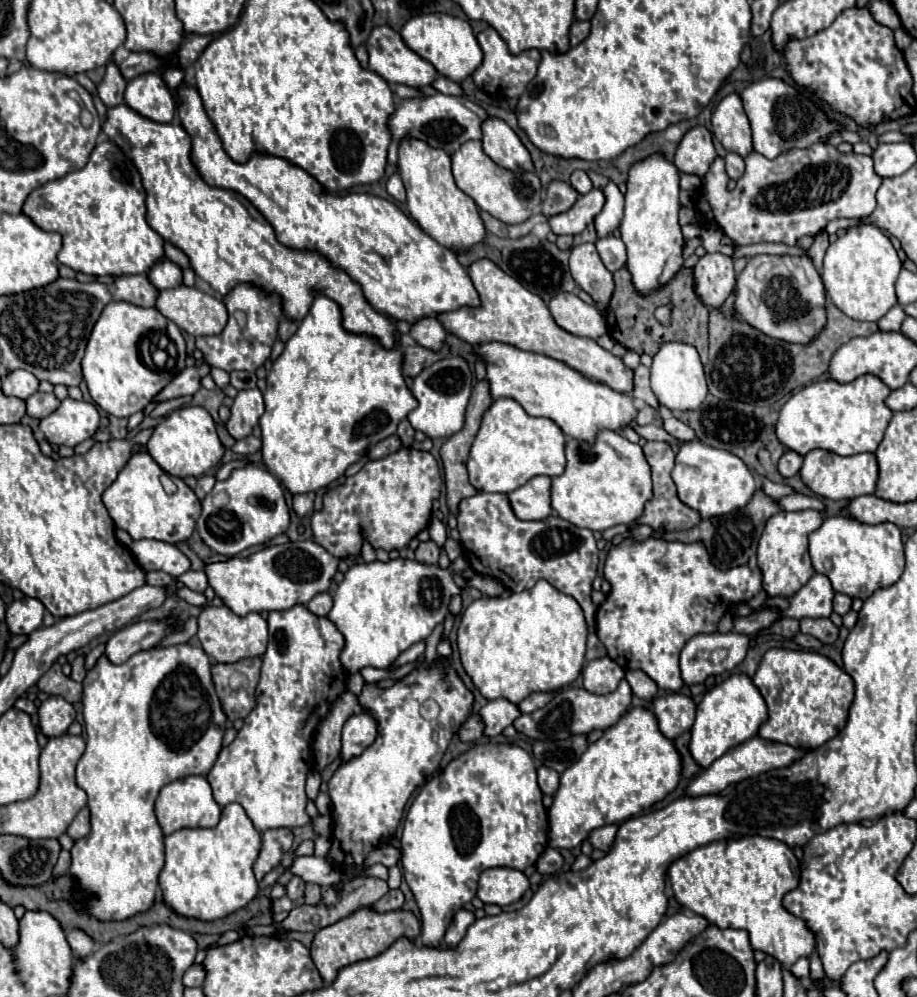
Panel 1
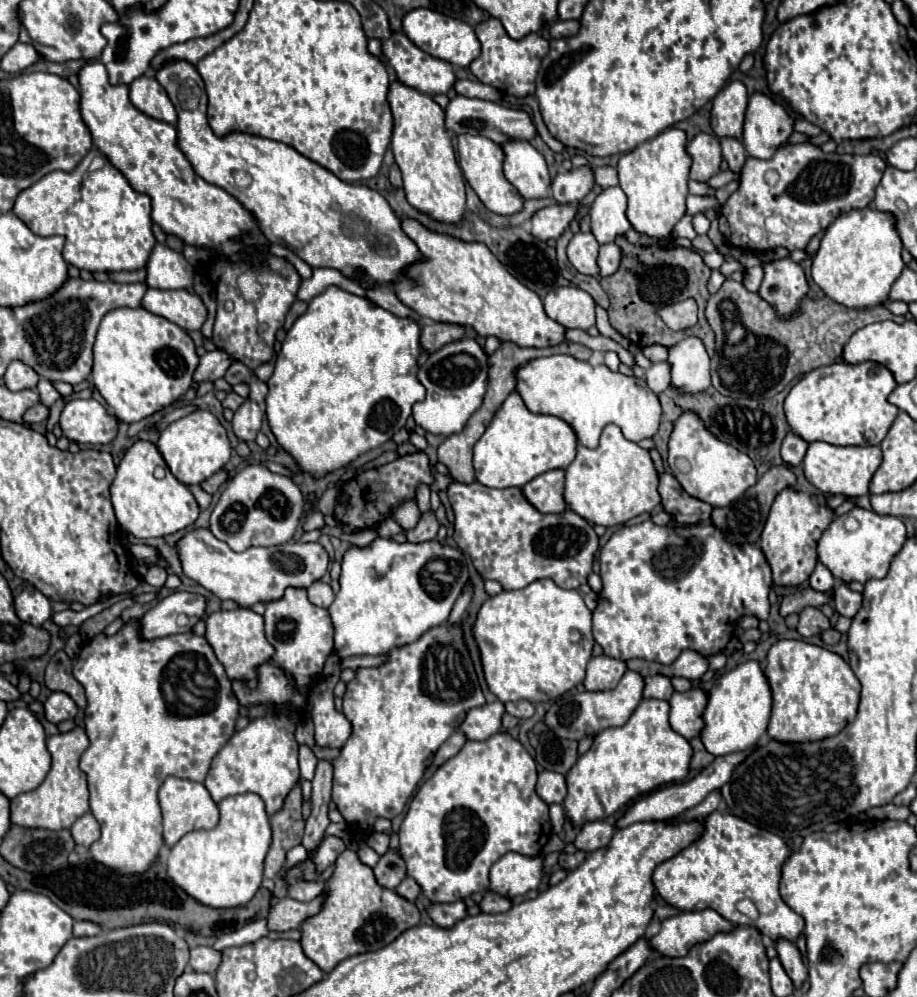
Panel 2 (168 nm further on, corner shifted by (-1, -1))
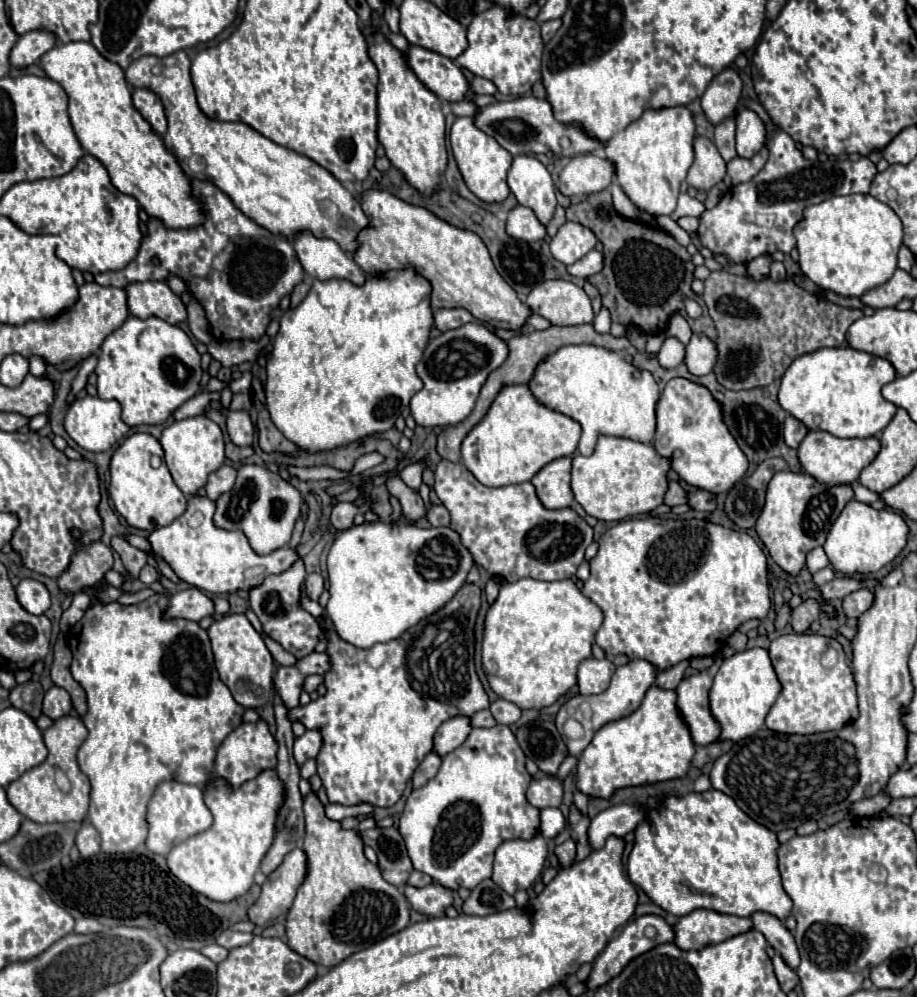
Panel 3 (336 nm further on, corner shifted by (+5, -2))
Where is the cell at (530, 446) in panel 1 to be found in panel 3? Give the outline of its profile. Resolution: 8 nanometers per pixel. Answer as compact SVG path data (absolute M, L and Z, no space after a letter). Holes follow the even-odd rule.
M528 385L504 387L488 409L486 417L462 441L462 463L486 487L504 487L530 481L554 459L570 457L580 439L580 425L540 405Z

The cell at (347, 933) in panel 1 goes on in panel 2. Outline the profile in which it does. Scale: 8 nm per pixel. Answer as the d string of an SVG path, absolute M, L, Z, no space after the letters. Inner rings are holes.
M344 850L336 858L334 874L326 880L324 902L318 914L306 918L300 926L302 950L314 960L322 972L332 972L336 964L352 954L378 950L394 938L398 938L410 926L416 926L420 912L416 904L398 896L376 882L374 870L360 862L354 850Z

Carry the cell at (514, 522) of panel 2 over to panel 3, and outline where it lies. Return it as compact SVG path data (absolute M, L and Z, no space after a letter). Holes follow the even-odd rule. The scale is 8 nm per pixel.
M446 459L438 463L434 477L434 491L450 511L450 527L458 531L474 563L490 575L506 583L516 583L522 577L562 581L570 579L584 561L584 551L592 543L592 527L572 509L544 509L532 483L492 489L478 483L462 463Z

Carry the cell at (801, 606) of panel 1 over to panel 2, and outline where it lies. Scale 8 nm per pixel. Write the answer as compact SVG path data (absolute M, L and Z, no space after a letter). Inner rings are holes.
M822 562L816 564L816 568L810 576L810 586L814 590L832 590L834 588L834 576Z

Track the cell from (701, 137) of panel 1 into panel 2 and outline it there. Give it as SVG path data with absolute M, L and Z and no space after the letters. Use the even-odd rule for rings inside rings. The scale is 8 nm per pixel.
M700 132L694 140L688 142L688 154L692 156L690 178L696 182L708 182L720 170L722 152L720 140L712 134Z

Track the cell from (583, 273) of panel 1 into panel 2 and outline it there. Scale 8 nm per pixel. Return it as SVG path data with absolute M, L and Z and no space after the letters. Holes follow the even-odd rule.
M578 232L578 234L574 234L574 238L568 242L568 246L566 246L566 254L568 254L570 264L572 264L578 272L600 278L600 274L598 274L598 266L596 266L598 248L600 248L600 244L596 242L594 234Z

